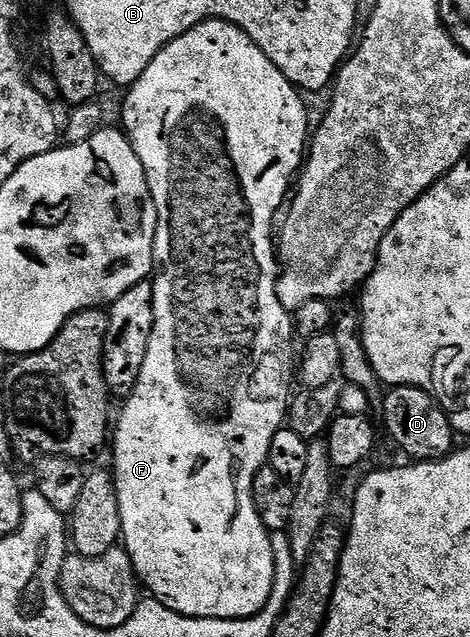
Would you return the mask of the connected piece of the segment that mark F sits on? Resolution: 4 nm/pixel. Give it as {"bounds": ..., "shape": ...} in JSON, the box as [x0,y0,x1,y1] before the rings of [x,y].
{"bounds":[112,17,308,619],"shape":[[[213,17],[207,19],[204,23],[198,23],[191,31],[182,31],[173,36],[170,44],[164,47],[162,52],[150,62],[148,69],[144,69],[142,76],[127,91],[130,92],[127,93],[126,104],[122,107],[123,125],[121,124],[121,126],[124,128],[126,138],[129,139],[131,145],[136,149],[136,157],[140,157],[140,165],[144,165],[146,170],[148,189],[152,193],[152,201],[156,205],[156,217],[158,220],[156,221],[154,270],[152,272],[152,282],[154,285],[154,328],[152,329],[152,337],[148,341],[148,357],[144,357],[144,369],[140,369],[138,383],[125,400],[125,403],[127,403],[126,408],[122,411],[122,416],[119,419],[117,416],[116,430],[112,435],[112,447],[114,443],[114,467],[112,466],[112,474],[114,476],[118,500],[120,501],[121,542],[126,548],[126,552],[130,554],[130,560],[134,566],[134,573],[139,584],[145,590],[147,587],[150,590],[147,592],[157,599],[159,603],[163,603],[168,609],[172,609],[181,615],[196,617],[197,619],[247,619],[264,610],[268,597],[272,593],[272,585],[274,584],[274,554],[270,544],[271,532],[267,531],[265,525],[260,521],[260,513],[256,509],[256,501],[254,500],[254,482],[256,481],[258,470],[267,466],[268,449],[272,445],[272,437],[276,437],[276,433],[282,430],[284,426],[284,420],[287,418],[287,408],[292,398],[290,386],[296,383],[296,347],[294,351],[296,323],[293,318],[290,320],[291,312],[284,305],[280,305],[280,297],[276,293],[280,264],[276,254],[276,219],[274,223],[274,214],[278,210],[280,210],[279,212],[283,210],[284,204],[288,199],[288,192],[292,187],[292,180],[299,174],[300,168],[304,163],[304,156],[308,151],[306,107],[302,104],[301,97],[303,98],[303,96],[300,94],[299,88],[295,87],[290,80],[284,77],[282,70],[254,44],[252,37],[248,37],[248,33],[244,33],[236,25],[225,23],[223,19],[215,19]]]}

